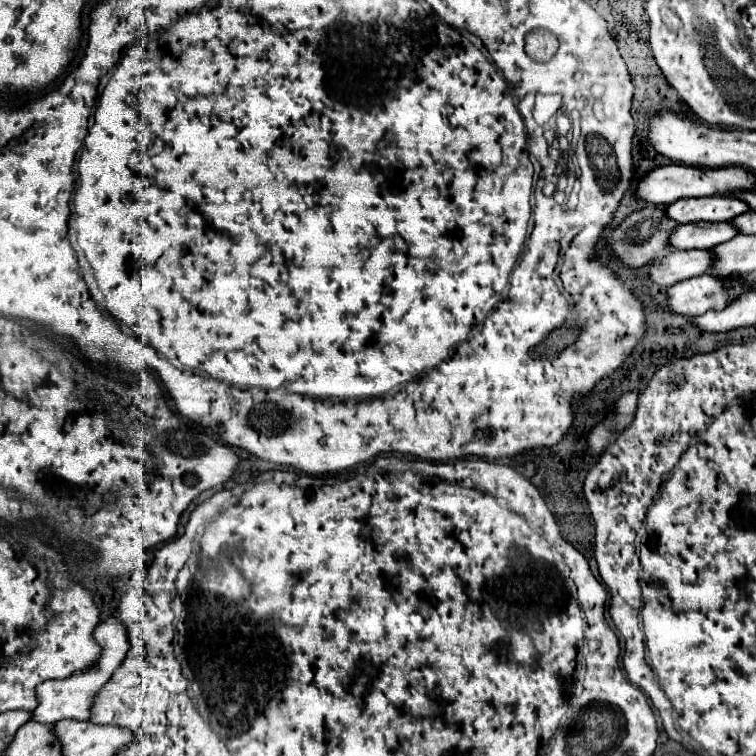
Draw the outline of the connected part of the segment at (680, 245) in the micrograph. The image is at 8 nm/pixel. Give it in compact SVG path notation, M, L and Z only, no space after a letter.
M731 221L723 223L687 223L679 225L669 241L675 249L713 249L725 241L731 241L735 235L739 235L737 227Z

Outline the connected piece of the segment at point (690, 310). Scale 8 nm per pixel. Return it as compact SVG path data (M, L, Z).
M703 273L669 287L667 297L671 311L685 317L697 317L709 309L725 309L729 301L749 291L753 291L753 285L745 285L733 277L723 279L713 277L711 273Z

